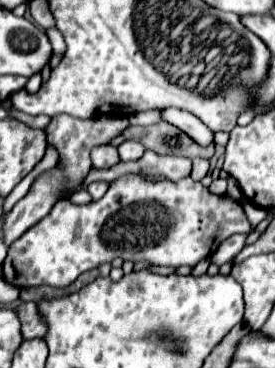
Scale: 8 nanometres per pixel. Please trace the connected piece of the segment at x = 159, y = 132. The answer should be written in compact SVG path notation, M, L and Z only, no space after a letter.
M159 121L149 127L127 127L121 133L125 139L135 139L145 149L151 149L159 155L181 155L181 157L203 157L211 159L213 157L213 145L201 147L197 145L191 137L187 137L181 129L175 129L167 121Z

